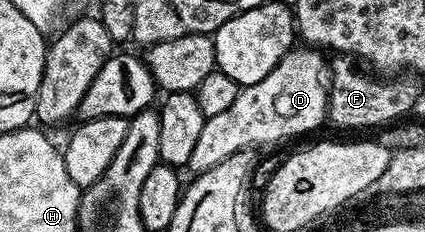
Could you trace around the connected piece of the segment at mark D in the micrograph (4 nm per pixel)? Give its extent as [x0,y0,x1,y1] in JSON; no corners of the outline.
[188,49,329,174]

